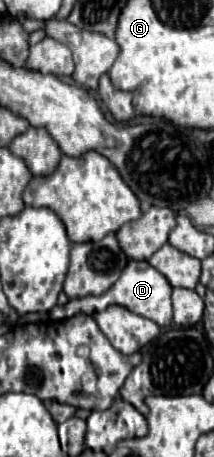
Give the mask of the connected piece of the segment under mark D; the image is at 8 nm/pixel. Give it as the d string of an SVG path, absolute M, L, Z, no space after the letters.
M130 260L128 266L124 268L122 276L118 278L118 282L114 282L114 286L100 296L86 296L86 298L76 298L70 300L64 306L54 306L54 310L48 314L52 320L66 320L72 318L74 314L94 314L98 310L104 310L106 306L118 304L128 308L134 314L140 314L144 318L154 320L158 326L170 326L172 324L172 304L170 304L170 294L172 294L172 286L168 284L168 280L156 270L152 268L148 262L140 262L140 260Z

